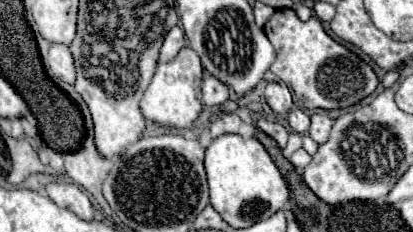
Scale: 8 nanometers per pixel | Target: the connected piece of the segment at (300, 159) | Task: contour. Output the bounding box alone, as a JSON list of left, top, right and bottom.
[291,148,311,172]

